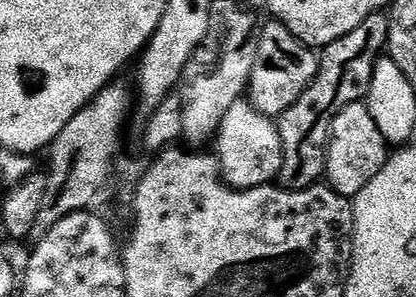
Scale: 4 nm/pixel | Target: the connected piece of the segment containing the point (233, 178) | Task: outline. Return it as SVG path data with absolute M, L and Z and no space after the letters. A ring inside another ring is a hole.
M239 99L232 103L232 108L224 114L224 123L220 123L216 138L216 156L218 170L222 173L222 180L231 185L233 189L251 189L261 185L271 184L277 178L282 166L282 140L278 130L278 122L275 118L264 115L252 107L248 99Z

